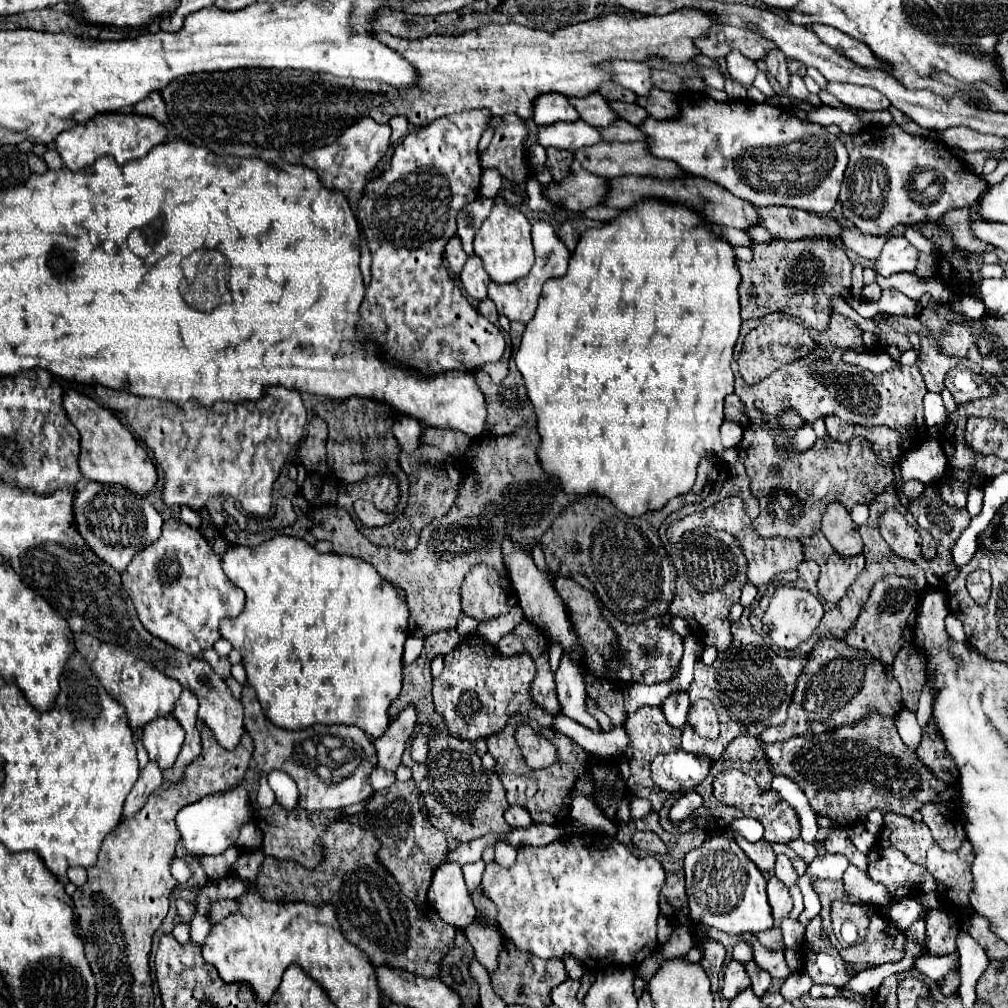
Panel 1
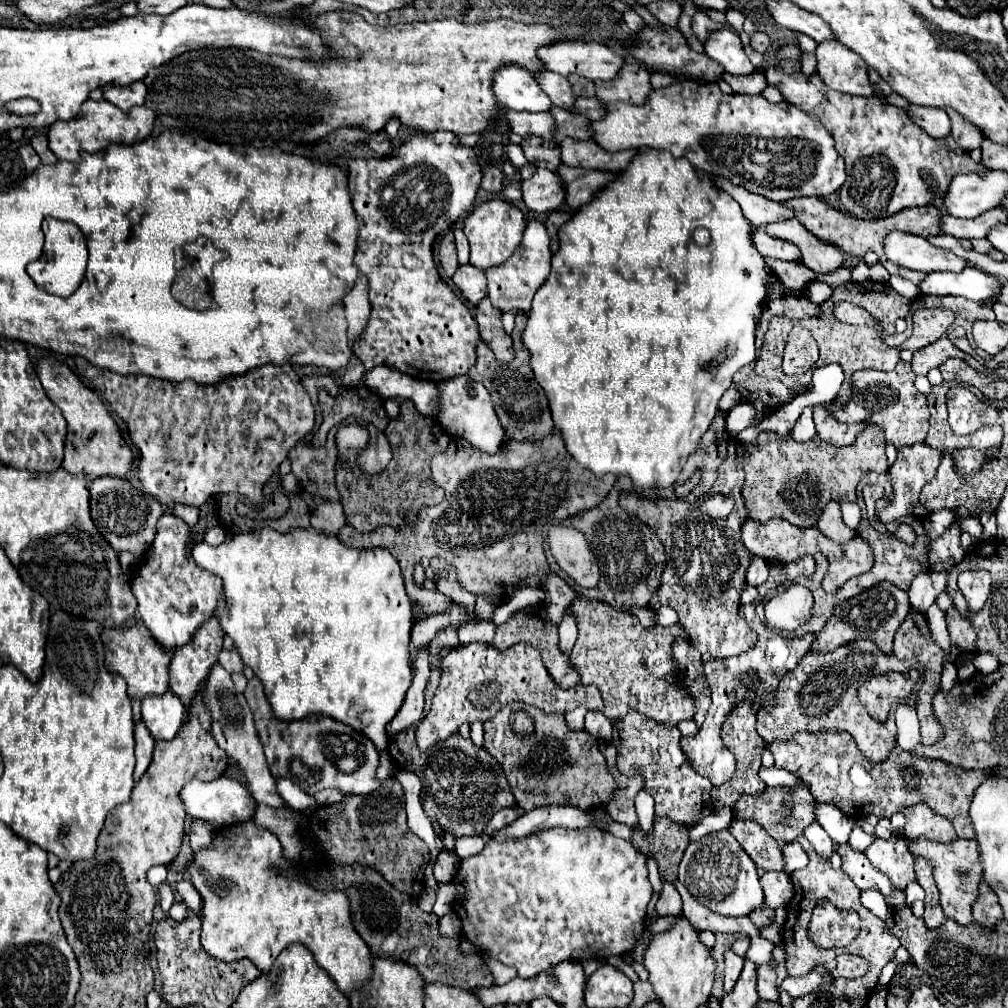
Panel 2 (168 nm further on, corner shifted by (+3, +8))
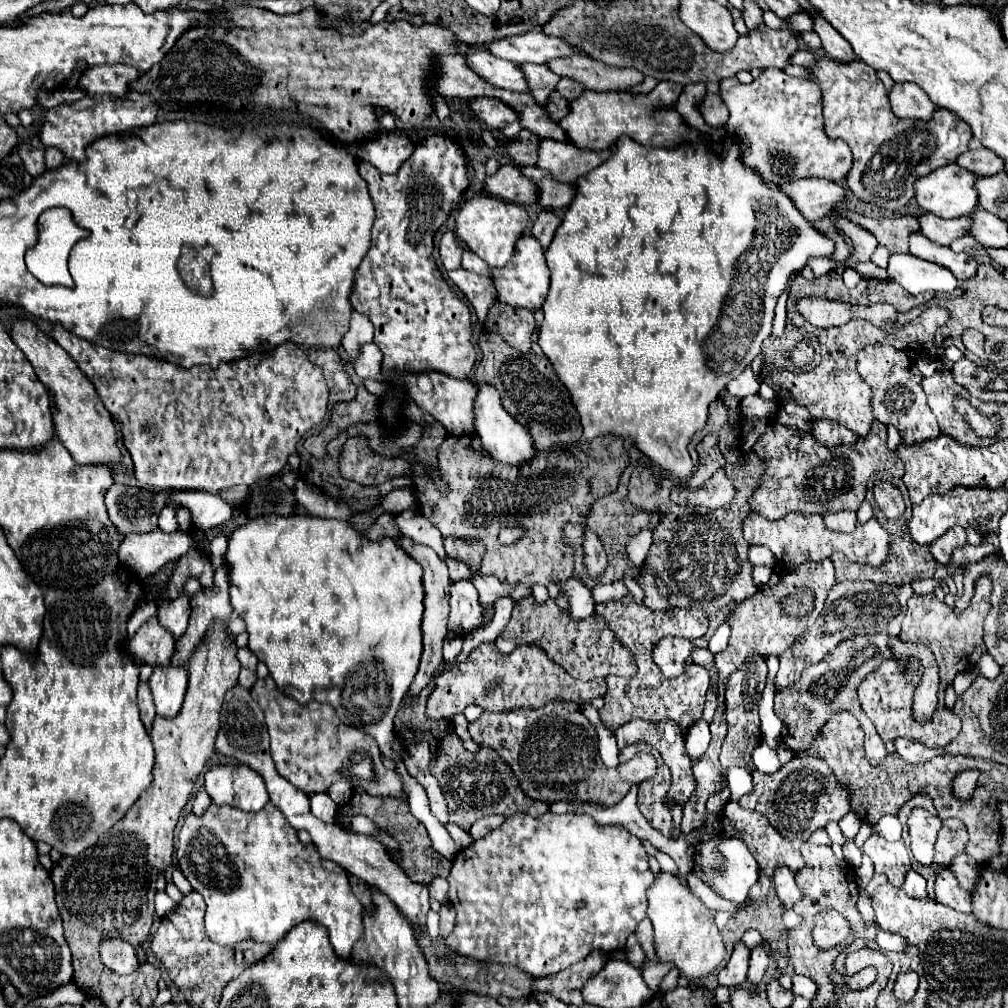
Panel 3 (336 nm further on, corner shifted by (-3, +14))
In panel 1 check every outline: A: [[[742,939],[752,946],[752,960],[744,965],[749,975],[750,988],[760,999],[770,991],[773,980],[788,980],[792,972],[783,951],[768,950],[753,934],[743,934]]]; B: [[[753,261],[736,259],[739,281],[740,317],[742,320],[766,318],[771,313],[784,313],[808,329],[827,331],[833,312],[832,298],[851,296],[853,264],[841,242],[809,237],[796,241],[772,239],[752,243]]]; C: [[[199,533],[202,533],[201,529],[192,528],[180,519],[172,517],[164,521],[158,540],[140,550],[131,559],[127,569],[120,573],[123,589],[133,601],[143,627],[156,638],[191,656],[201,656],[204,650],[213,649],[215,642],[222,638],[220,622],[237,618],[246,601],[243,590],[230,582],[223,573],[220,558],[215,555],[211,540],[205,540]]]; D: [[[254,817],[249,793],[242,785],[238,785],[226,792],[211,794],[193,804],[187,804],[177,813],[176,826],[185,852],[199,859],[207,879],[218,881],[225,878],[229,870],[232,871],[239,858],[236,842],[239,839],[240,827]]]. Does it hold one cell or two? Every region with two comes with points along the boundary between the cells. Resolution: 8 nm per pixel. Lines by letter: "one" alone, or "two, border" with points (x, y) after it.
A: two, border (752, 959), (763, 968), (773, 979)
B: one
C: one
D: two, border (235, 845), (227, 847), (216, 855), (206, 855), (199, 859)

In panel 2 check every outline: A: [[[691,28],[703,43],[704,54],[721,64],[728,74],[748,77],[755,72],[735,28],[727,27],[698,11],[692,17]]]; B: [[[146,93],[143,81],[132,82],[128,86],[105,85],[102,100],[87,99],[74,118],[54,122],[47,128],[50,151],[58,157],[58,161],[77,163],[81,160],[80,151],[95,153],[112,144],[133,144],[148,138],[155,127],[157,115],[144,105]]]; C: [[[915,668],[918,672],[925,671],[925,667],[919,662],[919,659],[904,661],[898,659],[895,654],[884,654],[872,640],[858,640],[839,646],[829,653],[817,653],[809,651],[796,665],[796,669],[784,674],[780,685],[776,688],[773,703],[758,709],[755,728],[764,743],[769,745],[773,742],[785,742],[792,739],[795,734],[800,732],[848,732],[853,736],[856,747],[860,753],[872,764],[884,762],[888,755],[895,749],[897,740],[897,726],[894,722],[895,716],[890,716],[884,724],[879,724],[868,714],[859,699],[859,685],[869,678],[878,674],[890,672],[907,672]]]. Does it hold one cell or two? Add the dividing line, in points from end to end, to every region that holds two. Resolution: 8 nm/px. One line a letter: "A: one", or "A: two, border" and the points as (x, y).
A: two, border (736, 33), (728, 27), (714, 29), (707, 35), (704, 42)
B: two, border (103, 99), (110, 101), (123, 111), (136, 105), (143, 105)
C: one

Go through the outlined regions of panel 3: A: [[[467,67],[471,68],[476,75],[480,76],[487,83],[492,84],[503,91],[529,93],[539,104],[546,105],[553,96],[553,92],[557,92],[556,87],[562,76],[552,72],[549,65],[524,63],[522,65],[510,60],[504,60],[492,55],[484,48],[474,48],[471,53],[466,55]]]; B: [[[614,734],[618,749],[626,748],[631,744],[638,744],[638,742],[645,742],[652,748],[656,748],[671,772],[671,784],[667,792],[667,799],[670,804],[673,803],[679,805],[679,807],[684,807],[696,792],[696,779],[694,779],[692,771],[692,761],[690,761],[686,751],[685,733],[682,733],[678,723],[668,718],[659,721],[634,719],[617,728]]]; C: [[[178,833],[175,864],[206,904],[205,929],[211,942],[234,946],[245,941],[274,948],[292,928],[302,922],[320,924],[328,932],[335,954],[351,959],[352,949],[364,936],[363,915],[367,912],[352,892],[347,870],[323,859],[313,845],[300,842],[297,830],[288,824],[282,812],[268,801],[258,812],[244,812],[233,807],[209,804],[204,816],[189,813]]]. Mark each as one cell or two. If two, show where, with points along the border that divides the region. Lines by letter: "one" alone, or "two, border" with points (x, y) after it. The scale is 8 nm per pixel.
A: two, border (521, 65), (521, 69), (529, 83), (529, 92)
B: one
C: one

